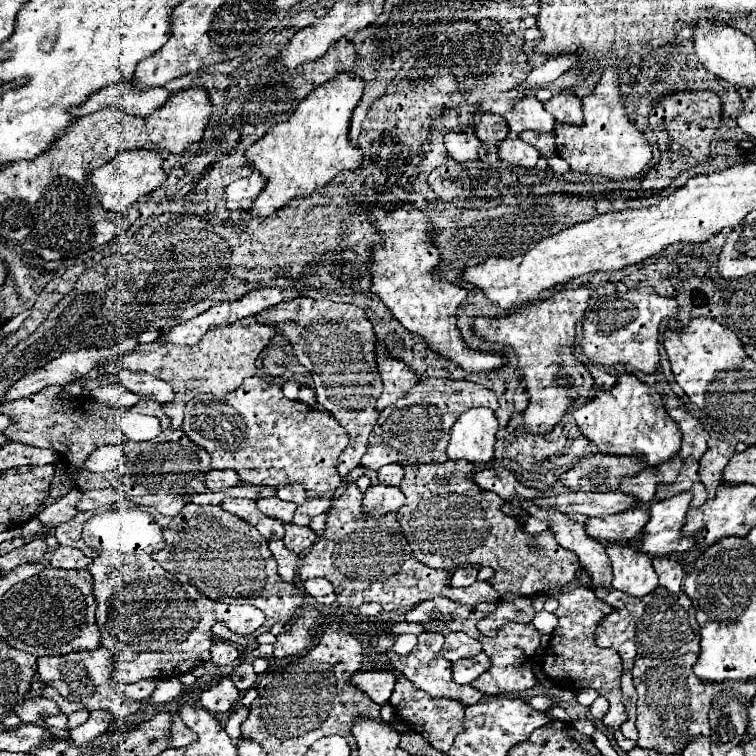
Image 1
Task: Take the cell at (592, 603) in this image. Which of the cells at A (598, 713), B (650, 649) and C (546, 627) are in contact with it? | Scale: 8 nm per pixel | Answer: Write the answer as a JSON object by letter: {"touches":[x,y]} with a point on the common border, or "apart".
{"A":{"touches":[608,704]},"B":{"touches":[609,647]},"C":{"touches":[557,623]}}

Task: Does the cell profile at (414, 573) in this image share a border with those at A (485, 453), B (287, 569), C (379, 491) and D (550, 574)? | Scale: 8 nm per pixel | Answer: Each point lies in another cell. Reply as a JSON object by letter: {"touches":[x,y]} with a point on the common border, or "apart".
{"A":"apart","B":{"touches":[298,568]},"C":{"touches":[372,517]},"D":{"touches":[413,553]}}

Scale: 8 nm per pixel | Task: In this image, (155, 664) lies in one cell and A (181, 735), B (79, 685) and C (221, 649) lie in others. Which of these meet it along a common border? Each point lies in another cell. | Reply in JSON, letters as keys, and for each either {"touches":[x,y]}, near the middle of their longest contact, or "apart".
{"A":"apart","B":{"touches":[113,665]},"C":{"touches":[209,649]}}

